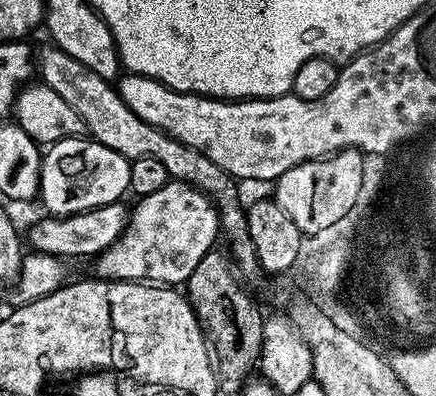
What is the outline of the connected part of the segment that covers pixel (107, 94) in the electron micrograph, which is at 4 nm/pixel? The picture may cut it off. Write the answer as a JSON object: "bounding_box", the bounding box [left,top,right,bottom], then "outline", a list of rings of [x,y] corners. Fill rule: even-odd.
{"bounding_box":[35,44,259,274],"outline":[[[46,44],[35,58],[35,70],[39,75],[40,81],[51,87],[83,120],[86,131],[91,135],[93,141],[101,142],[107,148],[119,152],[125,158],[130,160],[139,156],[155,156],[155,160],[160,160],[167,167],[170,179],[178,182],[188,182],[190,186],[196,186],[198,190],[204,190],[214,202],[217,203],[217,213],[221,216],[221,230],[229,237],[229,242],[233,245],[231,257],[239,267],[240,273],[253,274],[258,273],[259,267],[257,257],[251,244],[249,235],[249,225],[245,219],[247,213],[246,207],[241,206],[237,199],[237,190],[234,179],[229,177],[228,172],[219,168],[215,160],[203,156],[195,148],[167,136],[161,130],[155,129],[151,124],[139,120],[131,108],[121,98],[120,89],[110,79],[103,76],[95,76],[91,68],[79,64],[79,60],[74,60],[72,56],[67,56],[57,46]]]}

